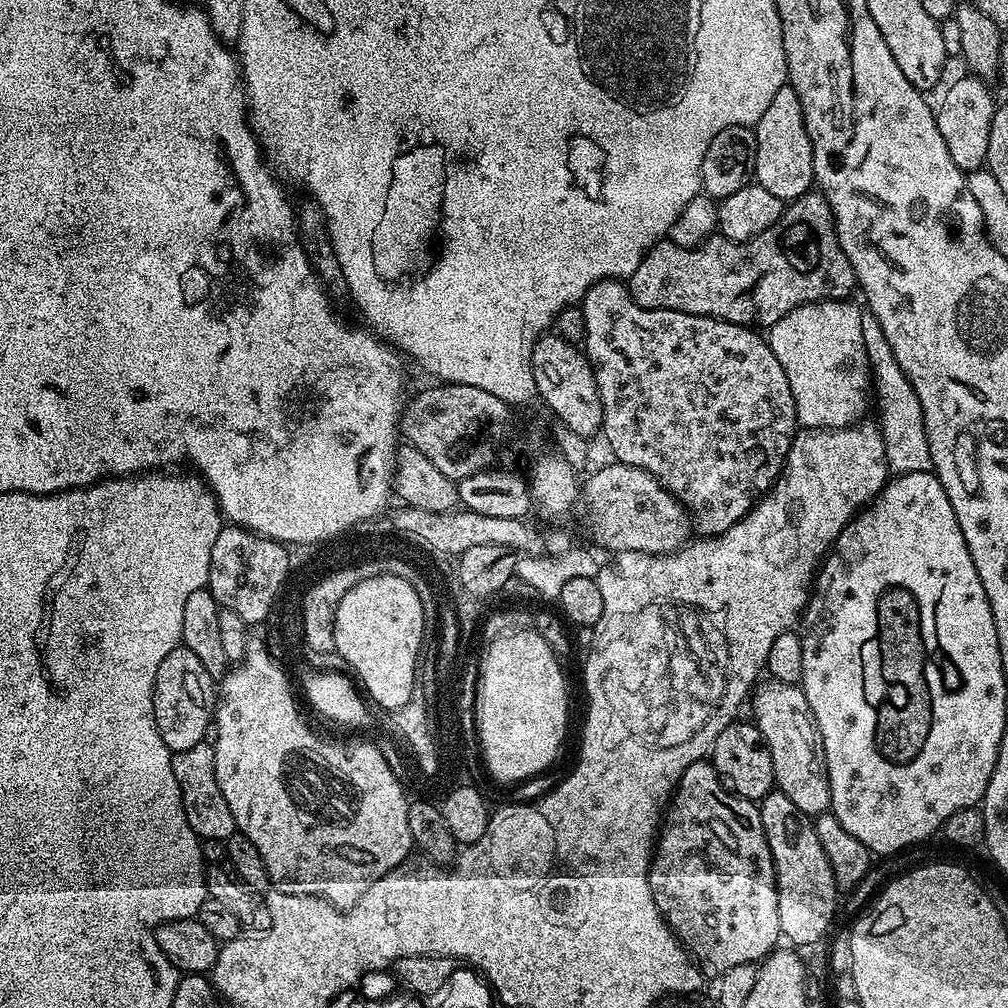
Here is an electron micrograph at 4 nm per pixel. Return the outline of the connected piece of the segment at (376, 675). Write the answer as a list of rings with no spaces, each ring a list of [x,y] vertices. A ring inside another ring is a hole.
[[[367,580],[361,588],[348,591],[346,598],[338,602],[338,614],[334,622],[334,651],[346,660],[355,679],[362,685],[367,699],[373,705],[376,703],[377,709],[382,710],[404,701],[404,684],[412,684],[412,630],[418,632],[418,624],[420,604],[412,604],[412,596],[400,580]]]

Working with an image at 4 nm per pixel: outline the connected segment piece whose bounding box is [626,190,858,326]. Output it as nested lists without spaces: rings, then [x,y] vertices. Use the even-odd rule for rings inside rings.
[[[819,190],[791,201],[779,224],[751,240],[725,240],[714,234],[697,248],[683,248],[665,238],[649,248],[626,283],[640,308],[715,316],[745,326],[770,326],[798,306],[815,300],[846,300],[858,288],[854,266],[838,242],[834,214]],[[784,243],[788,243],[788,256],[780,245]]]

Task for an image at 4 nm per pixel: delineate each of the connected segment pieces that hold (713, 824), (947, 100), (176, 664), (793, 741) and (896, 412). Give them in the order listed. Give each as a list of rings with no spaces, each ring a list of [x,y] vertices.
[[[707,759],[694,762],[682,774],[654,844],[648,877],[660,915],[705,977],[717,976],[734,966],[763,961],[781,943],[776,871],[762,830],[759,807],[729,792]]]
[[[964,74],[944,92],[940,105],[934,111],[938,122],[938,134],[942,134],[942,142],[946,142],[946,150],[950,150],[950,158],[954,158],[954,166],[967,174],[979,172],[985,167],[990,142],[990,126],[998,107],[998,100],[992,97],[989,85],[979,77]]]
[[[175,648],[166,654],[166,658],[162,658],[162,666],[158,666],[158,674],[154,678],[152,697],[158,734],[162,734],[162,742],[166,742],[173,754],[205,743],[207,736],[204,735],[207,732],[209,735],[214,720],[217,693],[214,691],[214,677],[189,648]]]
[[[764,678],[757,683],[754,691],[750,696],[750,708],[752,704],[751,719],[756,725],[756,729],[762,734],[762,738],[770,746],[770,758],[774,762],[774,778],[776,779],[775,787],[786,794],[786,798],[790,798],[790,802],[794,802],[794,806],[798,806],[798,810],[802,810],[810,817],[817,817],[824,812],[829,811],[832,807],[832,799],[830,798],[830,786],[828,785],[828,764],[824,761],[824,747],[820,741],[820,733],[816,731],[816,721],[812,718],[812,711],[810,710],[810,702],[806,702],[806,694],[804,689],[799,684],[783,684],[771,678]]]
[[[867,310],[862,311],[862,342],[866,346],[870,376],[874,381],[874,408],[880,411],[878,427],[886,446],[889,473],[905,476],[929,471],[932,468],[932,454],[922,418],[922,402],[918,402],[918,394],[893,360],[882,326],[876,324],[874,314]]]

